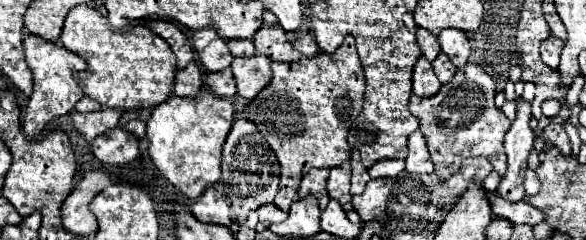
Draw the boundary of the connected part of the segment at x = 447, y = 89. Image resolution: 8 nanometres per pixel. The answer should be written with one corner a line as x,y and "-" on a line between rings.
468,63
460,67
454,79
442,85
442,89
434,97
410,97
408,109
420,121
420,131
426,137
438,179
448,179
458,171
464,159
476,155
486,157
500,175
506,173
506,153
502,141
510,127
510,121
494,105
494,95
494,79
486,75
480,65

